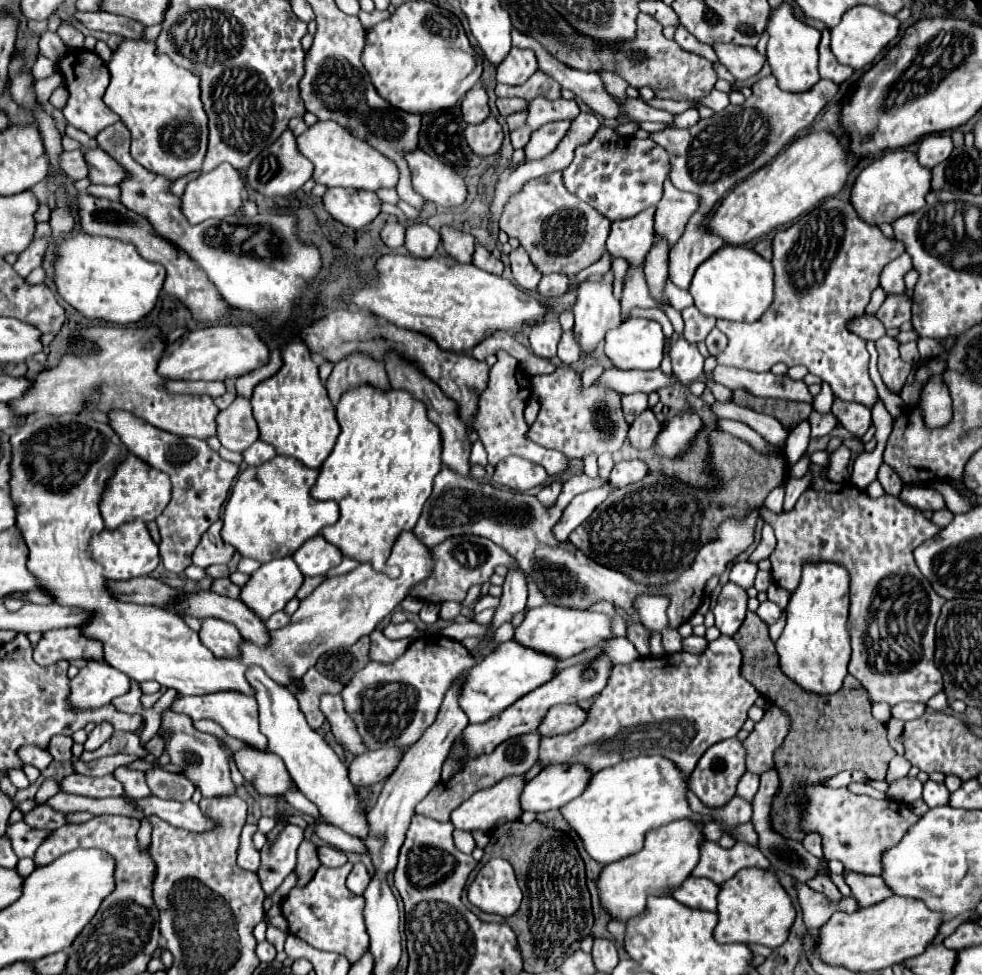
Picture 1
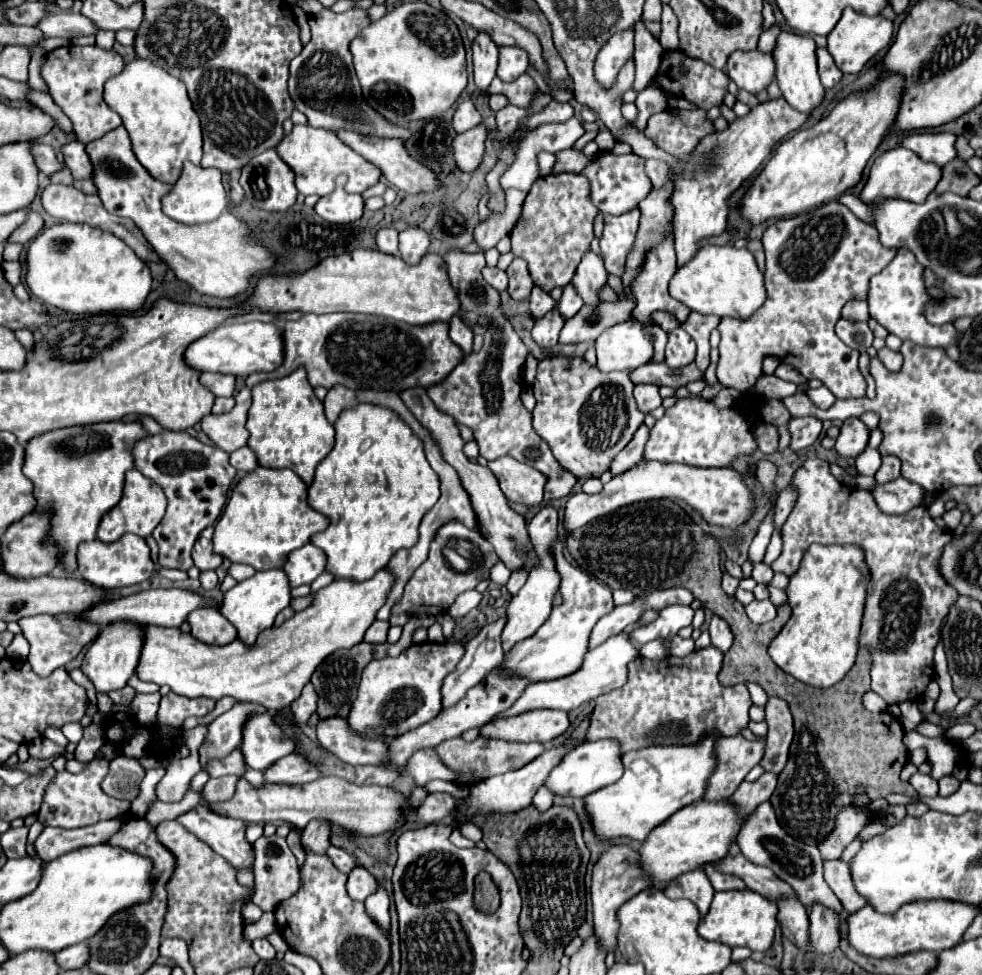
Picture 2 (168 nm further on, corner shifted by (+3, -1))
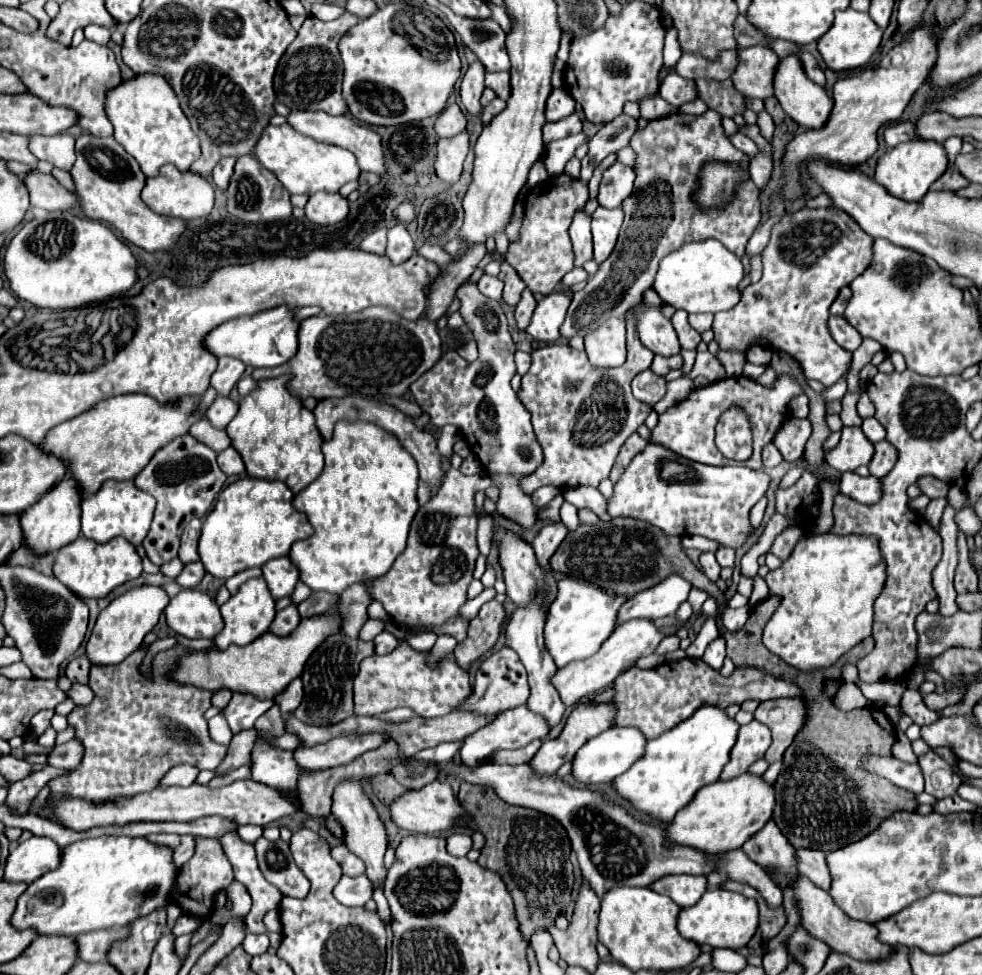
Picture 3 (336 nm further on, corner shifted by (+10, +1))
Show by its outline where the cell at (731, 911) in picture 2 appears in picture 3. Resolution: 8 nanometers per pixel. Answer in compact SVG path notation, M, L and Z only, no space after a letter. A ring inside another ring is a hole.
M711 888L705 892L705 896L689 910L681 910L679 914L679 932L681 936L697 942L697 944L709 944L713 948L731 948L739 950L749 944L753 934L759 928L759 906L757 900L745 898L737 892L727 892L721 888ZM735 942L747 942L747 944L735 944Z

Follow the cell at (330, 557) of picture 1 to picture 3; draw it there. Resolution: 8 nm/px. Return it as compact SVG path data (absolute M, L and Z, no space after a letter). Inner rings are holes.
M289 556L273 558L261 570L275 600L293 594L295 584L299 582L299 570Z

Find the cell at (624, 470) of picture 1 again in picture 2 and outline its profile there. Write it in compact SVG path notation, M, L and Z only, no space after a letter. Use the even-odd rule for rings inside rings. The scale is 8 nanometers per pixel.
M748 392L746 400L732 408L718 408L712 400L704 400L700 396L682 398L672 408L668 408L666 414L650 430L644 458L702 468L720 468L730 466L738 456L752 456L756 452L752 428L762 420L762 402L764 398L754 392Z

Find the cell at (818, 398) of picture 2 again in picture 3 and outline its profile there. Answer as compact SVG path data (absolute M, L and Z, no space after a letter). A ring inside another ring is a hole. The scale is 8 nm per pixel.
M839 380L837 384L825 388L825 390L821 392L821 396L825 398L825 402L831 402L831 400L841 400L845 392L847 392L847 382L845 382L845 380Z

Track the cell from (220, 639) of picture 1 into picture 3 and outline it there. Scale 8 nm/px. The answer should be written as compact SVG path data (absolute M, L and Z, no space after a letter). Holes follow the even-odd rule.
M181 590L169 600L165 616L169 628L187 638L213 640L223 628L219 606L199 590Z

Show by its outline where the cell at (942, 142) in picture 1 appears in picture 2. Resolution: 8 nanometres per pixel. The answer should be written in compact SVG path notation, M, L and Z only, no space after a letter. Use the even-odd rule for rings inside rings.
M912 132L900 140L900 146L916 152L926 162L944 166L956 158L954 142L956 136L950 132Z

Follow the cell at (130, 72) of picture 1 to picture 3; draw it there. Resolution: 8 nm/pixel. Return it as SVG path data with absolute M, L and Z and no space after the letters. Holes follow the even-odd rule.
M153 72L135 74L133 78L123 80L117 88L109 88L105 94L105 112L113 124L115 140L139 162L147 178L157 176L163 164L175 164L179 170L187 170L199 156L199 140L193 134L187 116L179 108L177 94L173 92L171 84L161 74L153 74Z

